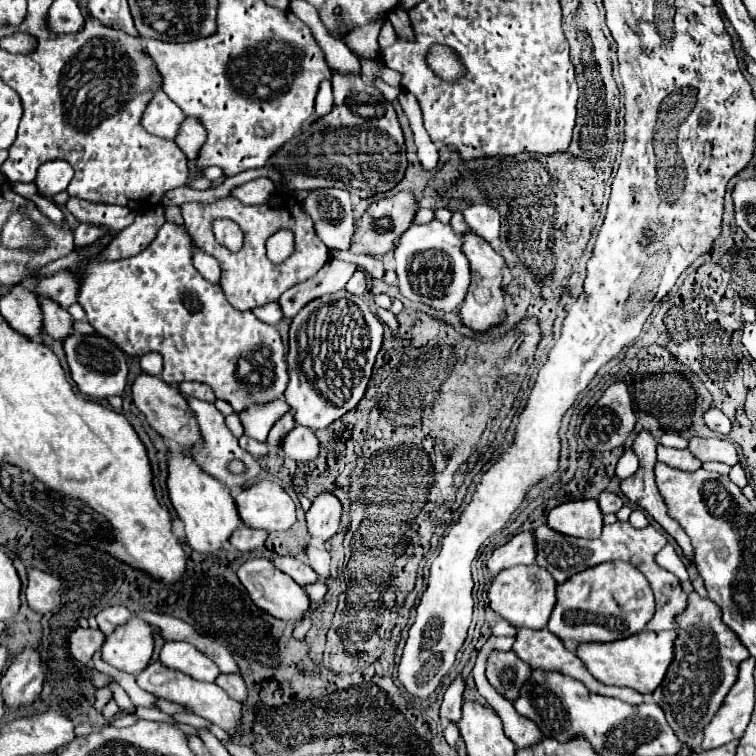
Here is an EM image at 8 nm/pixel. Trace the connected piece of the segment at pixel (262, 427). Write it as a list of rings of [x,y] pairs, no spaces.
[[[273,400],[269,404],[253,404],[253,408],[245,410],[239,414],[245,434],[249,438],[255,438],[259,442],[267,440],[269,428],[279,420],[281,414],[285,414],[289,410],[289,406],[285,404],[285,400]]]

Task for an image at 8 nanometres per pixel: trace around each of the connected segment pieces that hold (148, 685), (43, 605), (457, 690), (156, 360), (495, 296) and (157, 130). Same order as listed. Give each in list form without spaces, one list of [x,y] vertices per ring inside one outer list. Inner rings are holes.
[[[159,660],[153,662],[153,664],[149,664],[141,674],[135,676],[135,680],[137,680],[137,686],[143,688],[145,692],[151,692],[151,694],[155,694],[159,698],[165,698],[165,700],[177,702],[181,706],[187,706],[189,710],[193,710],[193,714],[211,720],[213,724],[217,724],[219,728],[223,728],[227,734],[241,736],[241,730],[239,730],[239,726],[241,726],[241,704],[235,702],[235,700],[231,700],[227,696],[227,692],[223,688],[219,688],[217,684],[205,684],[205,682],[193,680],[191,676],[185,676],[179,670],[167,668]]]
[[[27,568],[27,602],[29,608],[39,612],[39,614],[47,614],[53,608],[57,608],[61,604],[61,582],[59,578],[37,570],[37,568]]]
[[[457,678],[451,682],[451,686],[445,690],[445,698],[441,704],[441,718],[457,724],[461,718],[461,704],[463,704],[463,690],[465,690],[465,682],[463,678]]]
[[[151,352],[149,356],[141,356],[141,368],[149,376],[161,374],[161,356],[157,352]]]
[[[469,232],[469,236],[463,236],[463,252],[471,262],[471,286],[469,292],[459,308],[459,320],[463,326],[471,328],[473,332],[489,332],[495,326],[505,320],[505,302],[503,302],[503,266],[505,260],[501,254],[497,254],[485,240],[481,240],[477,234]]]
[[[159,90],[159,92],[155,92],[153,100],[149,102],[149,108],[145,110],[141,124],[153,136],[159,136],[165,140],[175,140],[183,120],[185,120],[185,114]]]

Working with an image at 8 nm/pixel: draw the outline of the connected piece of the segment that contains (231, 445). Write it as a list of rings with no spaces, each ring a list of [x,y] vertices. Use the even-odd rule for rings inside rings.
[[[187,398],[189,400],[189,406],[193,406],[193,412],[197,416],[197,422],[199,422],[199,428],[201,428],[201,434],[205,438],[205,448],[197,448],[197,452],[187,452],[189,456],[197,458],[197,464],[201,464],[201,468],[205,468],[211,476],[215,476],[217,480],[221,480],[225,486],[237,486],[237,488],[243,488],[243,484],[255,480],[255,476],[261,472],[261,466],[257,462],[257,458],[253,458],[249,452],[245,452],[239,444],[237,444],[237,438],[231,434],[231,430],[225,426],[225,416],[215,408],[215,404],[209,404],[209,402],[201,402],[201,400],[193,400],[193,398]],[[231,460],[241,460],[245,464],[245,472],[243,474],[233,474],[229,470],[229,462]]]

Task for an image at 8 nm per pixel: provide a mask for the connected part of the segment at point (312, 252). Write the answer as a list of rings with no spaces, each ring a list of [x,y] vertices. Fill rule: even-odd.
[[[275,192],[271,196],[271,200],[267,204],[261,204],[261,206],[245,206],[237,198],[233,198],[231,194],[225,198],[219,198],[211,204],[185,202],[185,204],[181,204],[181,212],[183,212],[185,226],[189,228],[189,234],[193,236],[193,246],[199,250],[205,250],[207,254],[211,254],[213,258],[219,260],[221,270],[223,270],[221,288],[225,292],[225,298],[229,300],[229,304],[233,304],[239,310],[253,310],[257,306],[279,300],[279,296],[285,290],[313,278],[323,268],[323,264],[329,260],[329,250],[317,238],[311,216],[303,210],[299,200],[287,192]],[[217,218],[229,218],[235,224],[239,224],[239,228],[245,234],[245,242],[243,242],[241,252],[229,252],[225,246],[221,246],[213,238],[211,224]],[[283,228],[293,232],[295,250],[285,262],[273,264],[265,256],[265,240]],[[201,230],[207,230],[207,240],[201,240]]]

